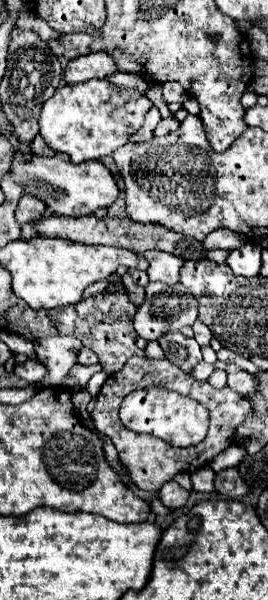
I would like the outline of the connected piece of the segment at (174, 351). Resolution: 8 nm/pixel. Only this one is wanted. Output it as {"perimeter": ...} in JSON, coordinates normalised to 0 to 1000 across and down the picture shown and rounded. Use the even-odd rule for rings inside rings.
{"perimeter":[[[619,553],[590,563],[619,597],[657,607],[664,613],[687,613],[687,620],[709,620],[746,600],[746,577],[724,563],[694,563],[672,553]]]}

